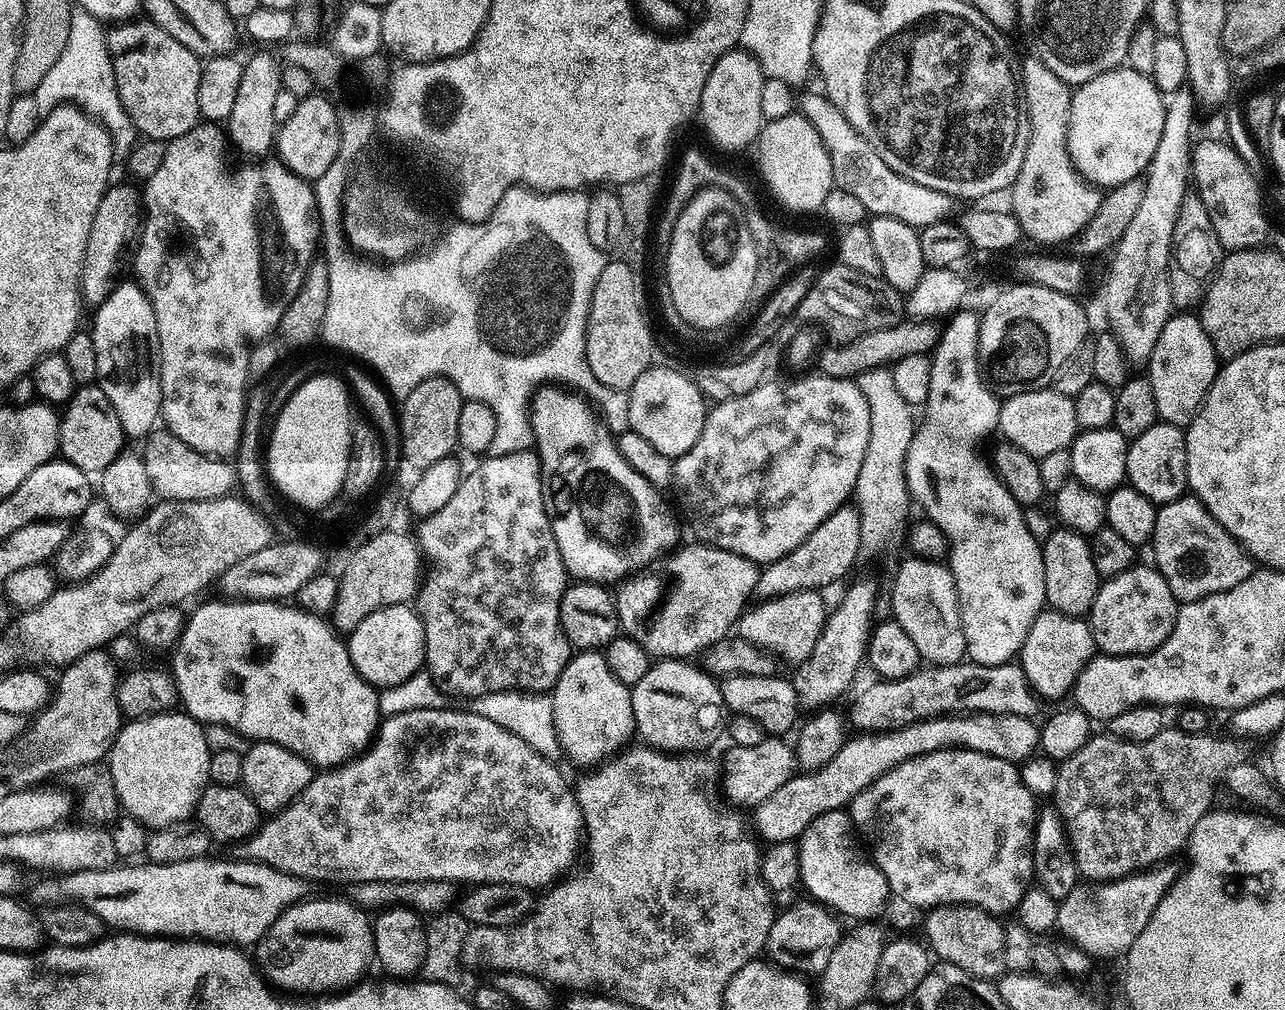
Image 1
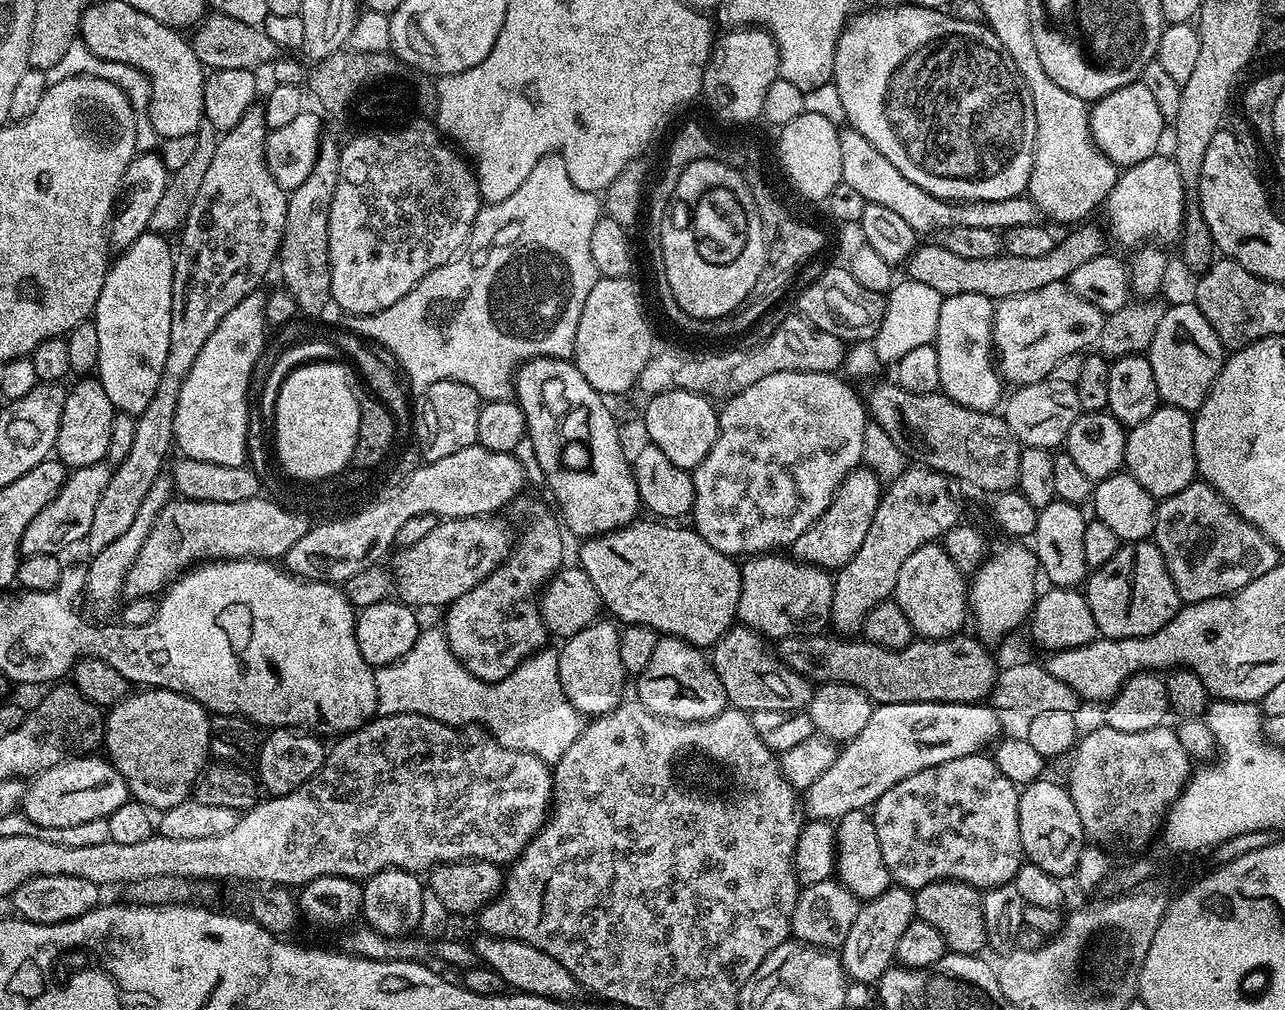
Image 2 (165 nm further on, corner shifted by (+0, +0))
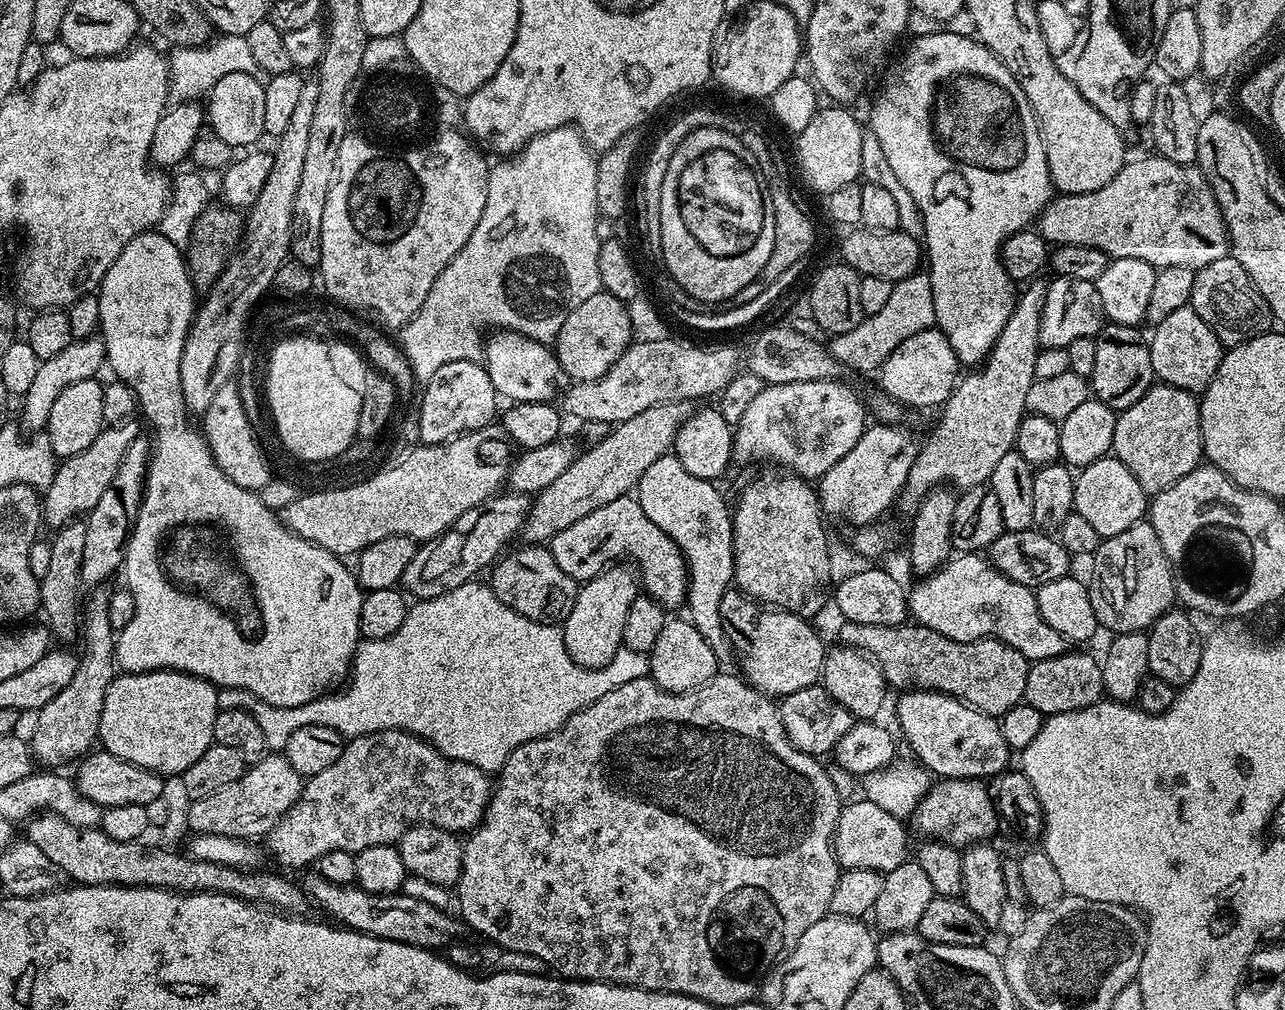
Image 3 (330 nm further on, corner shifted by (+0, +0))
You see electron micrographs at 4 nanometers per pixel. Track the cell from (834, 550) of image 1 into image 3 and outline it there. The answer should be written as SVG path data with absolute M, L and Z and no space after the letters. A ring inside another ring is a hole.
M879 422L865 427L862 438L858 438L852 449L842 458L838 458L838 462L834 462L830 470L826 470L826 474L818 481L818 499L825 517L833 516L836 520L845 520L846 523L852 524L851 526L874 524L891 504L893 506L897 503L918 451L918 440L912 437L910 429L904 427L900 424Z

